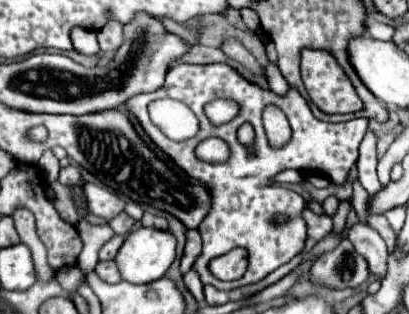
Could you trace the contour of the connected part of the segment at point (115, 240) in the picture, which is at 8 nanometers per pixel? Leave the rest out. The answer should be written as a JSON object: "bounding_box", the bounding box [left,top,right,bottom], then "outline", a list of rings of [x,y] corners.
{"bounding_box":[98,234,124,260],"outline":[[[114,234],[114,236],[100,248],[98,258],[100,258],[100,260],[112,260],[112,258],[118,254],[122,242],[124,242],[124,236],[116,236],[116,234]]]}

